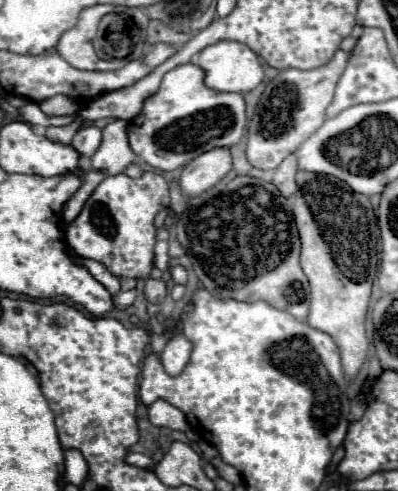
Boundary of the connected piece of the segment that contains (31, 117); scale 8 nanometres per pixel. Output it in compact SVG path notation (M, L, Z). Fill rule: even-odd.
M27 102L19 108L19 114L23 116L25 122L29 124L39 124L39 126L65 126L69 122L75 120L75 116L61 116L61 118L53 118L53 116L45 116L39 108L39 104L35 102Z

